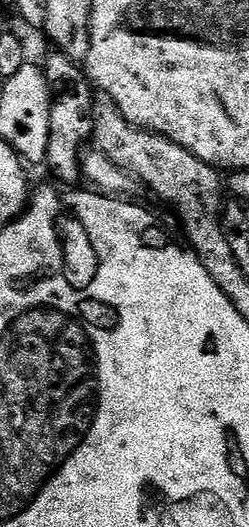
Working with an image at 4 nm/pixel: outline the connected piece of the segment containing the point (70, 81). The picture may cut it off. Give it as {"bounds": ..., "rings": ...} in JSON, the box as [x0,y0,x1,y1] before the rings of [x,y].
{"bounds":[43,51,95,187],"rings":[[[60,51],[51,53],[45,65],[43,64],[43,72],[52,93],[52,105],[49,110],[48,153],[45,163],[58,177],[56,180],[62,186],[73,187],[76,186],[73,184],[77,180],[80,182],[83,177],[80,162],[83,143],[85,141],[87,143],[93,134],[92,105],[95,100],[93,89],[84,70]]]}

